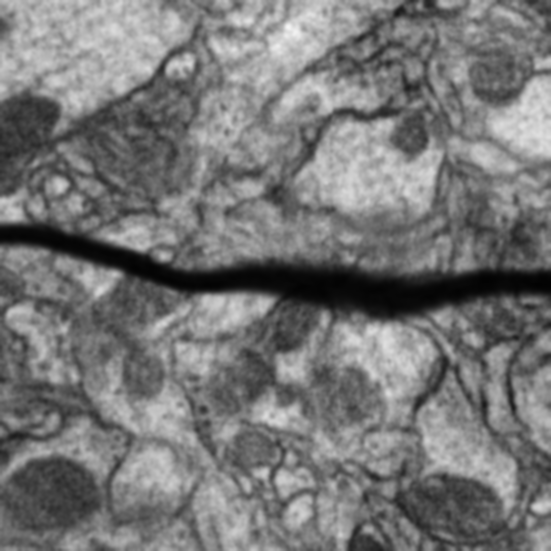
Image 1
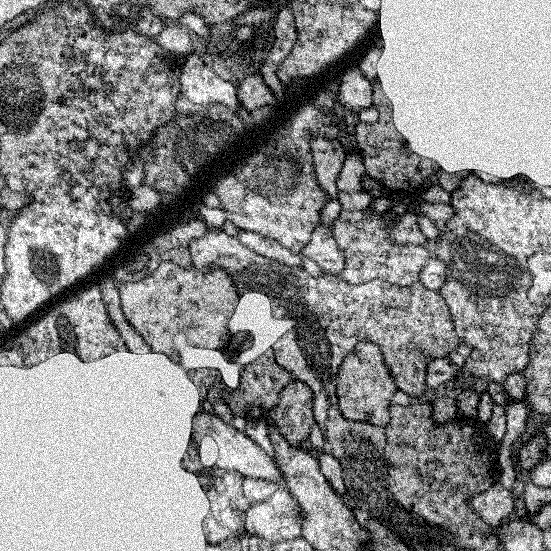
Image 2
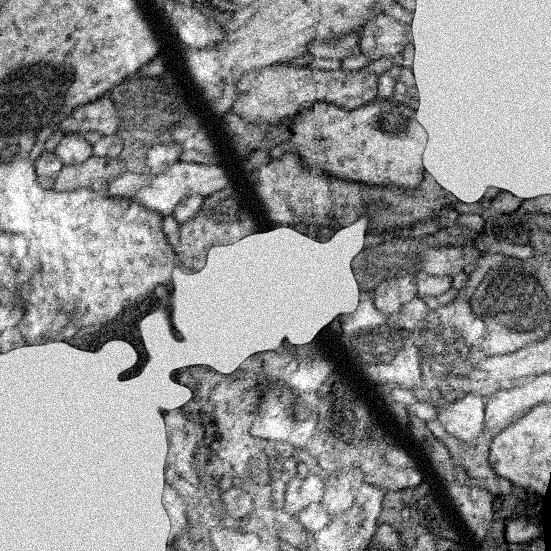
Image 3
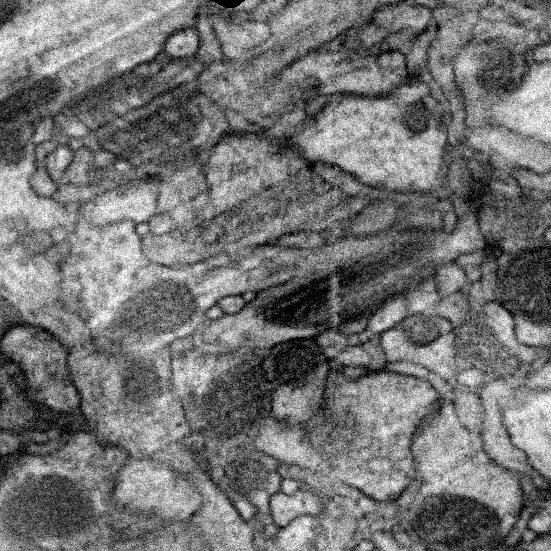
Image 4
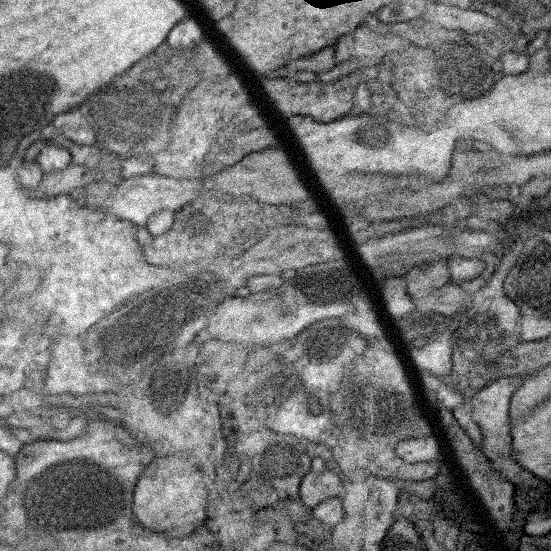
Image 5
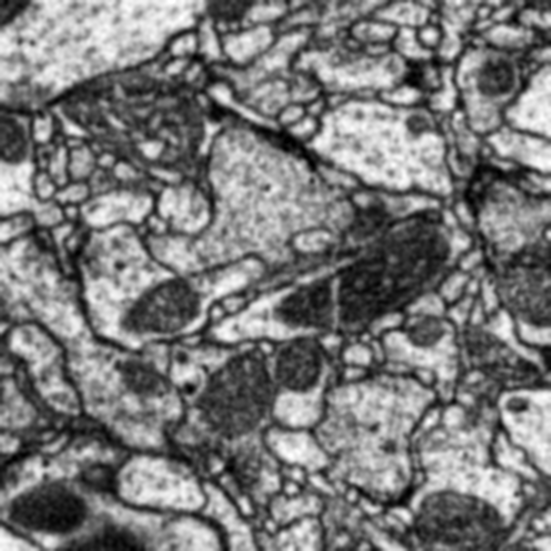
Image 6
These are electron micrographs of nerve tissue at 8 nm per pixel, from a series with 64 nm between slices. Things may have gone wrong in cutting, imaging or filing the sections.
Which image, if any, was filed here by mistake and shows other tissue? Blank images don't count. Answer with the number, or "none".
2

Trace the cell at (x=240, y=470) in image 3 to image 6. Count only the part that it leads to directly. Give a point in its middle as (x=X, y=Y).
(x=228, y=401)

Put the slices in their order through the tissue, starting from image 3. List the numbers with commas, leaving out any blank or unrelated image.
3, 5, 1, 4, 6

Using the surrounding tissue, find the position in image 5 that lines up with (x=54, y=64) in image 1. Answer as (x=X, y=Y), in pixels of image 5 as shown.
(x=56, y=38)

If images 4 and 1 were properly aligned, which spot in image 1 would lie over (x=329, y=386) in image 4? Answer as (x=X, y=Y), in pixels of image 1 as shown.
(x=333, y=341)

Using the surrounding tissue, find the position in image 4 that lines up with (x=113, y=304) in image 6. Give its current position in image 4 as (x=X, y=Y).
(x=113, y=304)

